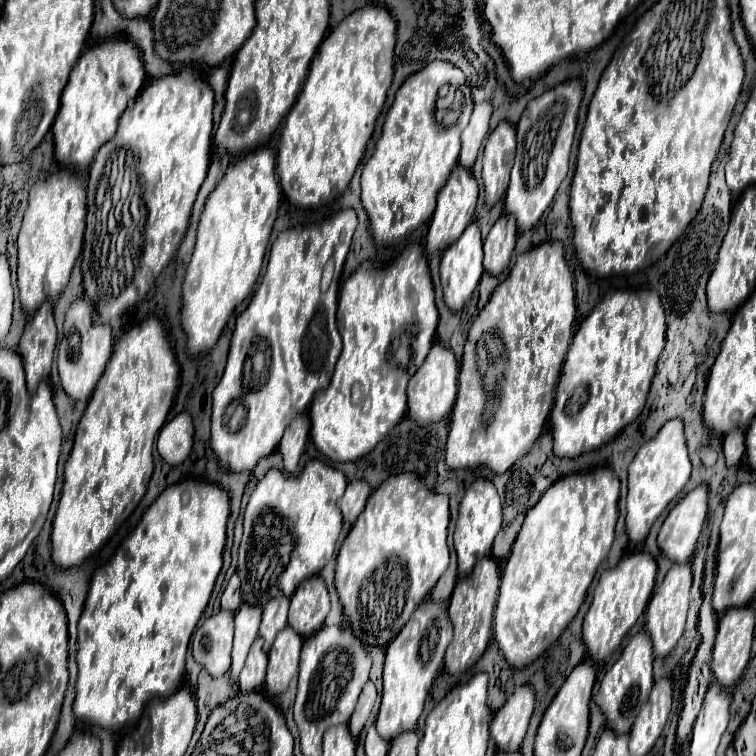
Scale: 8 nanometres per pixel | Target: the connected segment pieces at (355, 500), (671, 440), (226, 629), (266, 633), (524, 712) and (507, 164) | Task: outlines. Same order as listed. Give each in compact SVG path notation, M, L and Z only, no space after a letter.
M353 480L353 482L347 484L347 490L345 490L343 498L339 500L339 508L341 508L343 518L347 522L353 524L357 520L357 516L365 508L365 502L367 502L369 494L371 494L371 488L365 480Z
M679 418L669 420L651 442L645 442L629 464L629 494L627 494L627 534L631 544L641 544L657 516L669 506L669 502L685 488L691 476L691 462L683 436L683 422Z
M221 610L207 618L193 636L193 658L211 674L223 676L231 666L233 612Z
M283 594L275 596L263 606L263 620L259 628L259 636L265 642L263 650L269 652L271 642L275 640L275 634L279 634L279 630L287 626L287 608L289 608L289 598L285 598Z
M519 686L505 702L505 706L495 714L491 722L491 738L495 740L499 750L507 752L519 750L533 714L533 706L535 706L533 688Z
M501 122L489 136L483 154L485 204L495 206L507 192L509 174L515 158L515 126Z

